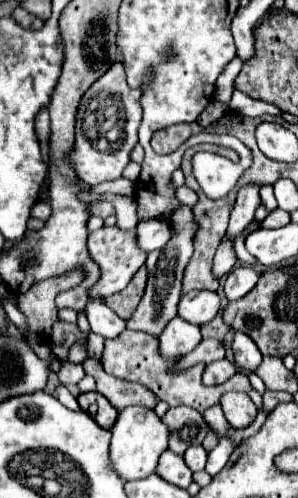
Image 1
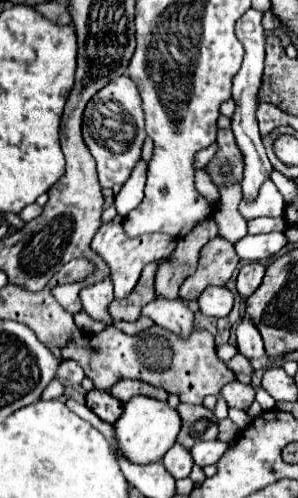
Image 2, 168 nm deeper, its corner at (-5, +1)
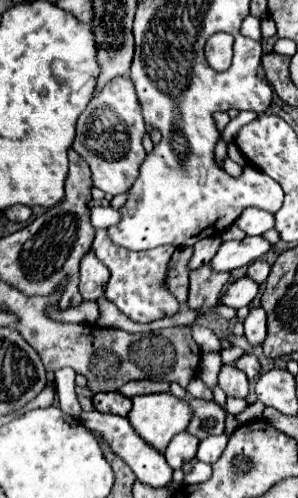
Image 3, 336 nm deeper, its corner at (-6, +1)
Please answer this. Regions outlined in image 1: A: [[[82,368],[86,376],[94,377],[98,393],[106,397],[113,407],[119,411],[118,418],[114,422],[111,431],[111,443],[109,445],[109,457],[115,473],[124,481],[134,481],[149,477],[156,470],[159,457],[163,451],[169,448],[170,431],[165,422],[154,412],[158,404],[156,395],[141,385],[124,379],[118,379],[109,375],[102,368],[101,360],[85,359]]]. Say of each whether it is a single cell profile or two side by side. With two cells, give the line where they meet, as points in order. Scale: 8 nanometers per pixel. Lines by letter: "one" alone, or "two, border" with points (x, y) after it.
A: two, border (153, 409), (132, 404), (125, 406), (119, 412)

